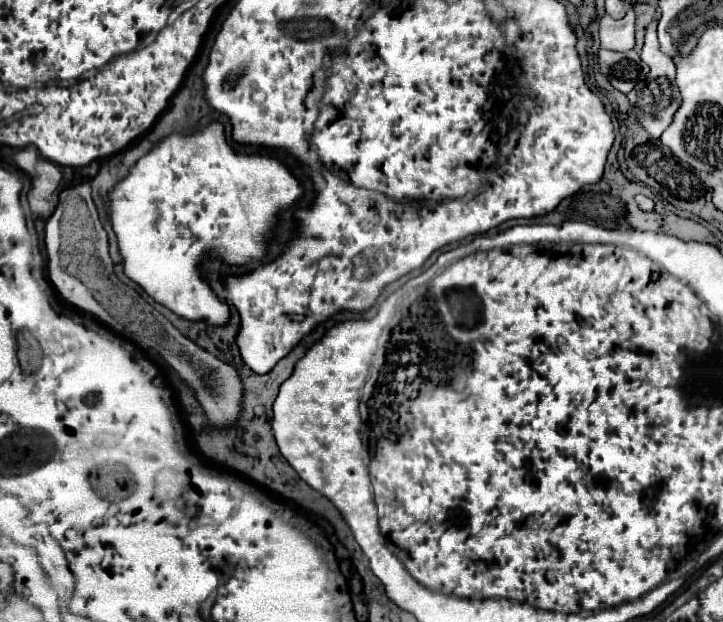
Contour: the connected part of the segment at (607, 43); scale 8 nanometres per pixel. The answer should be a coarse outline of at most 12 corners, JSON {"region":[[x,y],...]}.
{"region":[[635,13],[603,15],[603,49],[629,51],[635,45]]}

